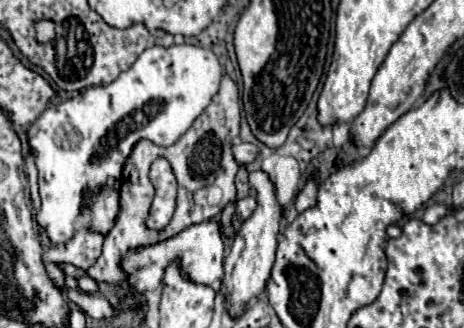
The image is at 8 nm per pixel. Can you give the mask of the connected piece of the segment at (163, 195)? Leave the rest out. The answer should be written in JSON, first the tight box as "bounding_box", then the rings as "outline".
{"bounding_box":[146,159,176,231],"outline":[[[156,159],[150,167],[150,181],[154,185],[154,201],[146,219],[148,229],[160,231],[168,225],[176,205],[176,177],[166,159]]]}

